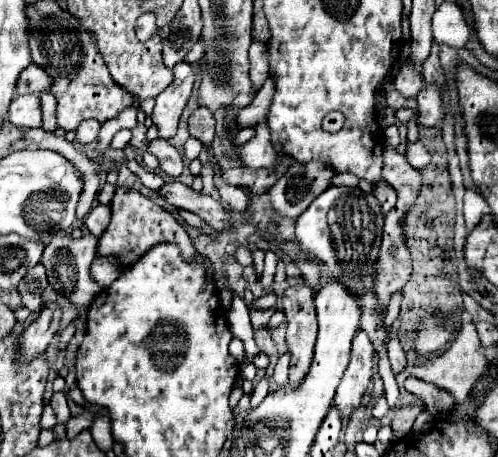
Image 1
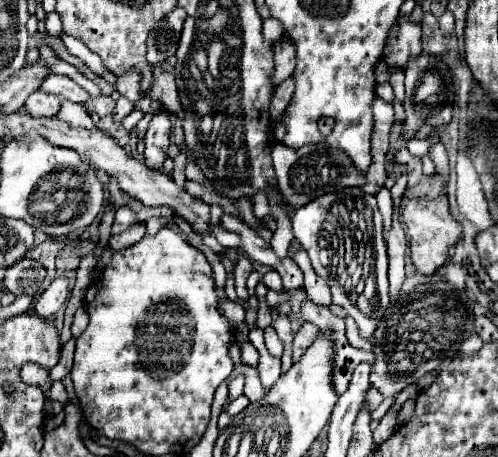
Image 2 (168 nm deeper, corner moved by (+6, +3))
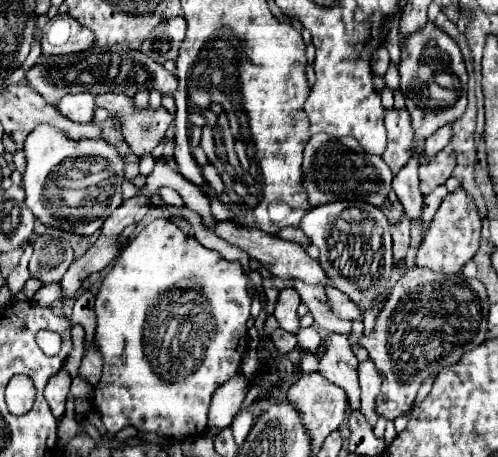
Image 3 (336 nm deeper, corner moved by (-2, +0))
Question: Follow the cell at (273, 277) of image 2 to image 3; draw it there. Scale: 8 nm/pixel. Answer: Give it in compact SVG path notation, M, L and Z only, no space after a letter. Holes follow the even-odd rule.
M284 288L284 290L280 290L276 306L274 306L274 316L280 324L280 328L284 328L286 332L292 332L292 334L296 334L300 328L298 314L296 314L298 304L300 304L300 296L292 288Z

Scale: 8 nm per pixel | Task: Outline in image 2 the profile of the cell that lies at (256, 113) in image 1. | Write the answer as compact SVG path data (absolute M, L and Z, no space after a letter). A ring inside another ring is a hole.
M282 37L274 45L274 51L276 51L276 71L272 75L272 81L278 85L286 77L290 77L292 69L296 67L296 55L294 55L294 49L292 49L292 39L290 37Z

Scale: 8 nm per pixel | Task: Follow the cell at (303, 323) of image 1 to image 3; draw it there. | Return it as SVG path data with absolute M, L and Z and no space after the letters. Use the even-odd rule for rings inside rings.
M328 334L324 352L318 356L320 374L332 384L346 390L350 406L358 410L360 406L360 386L358 386L358 360L352 354L348 336Z

